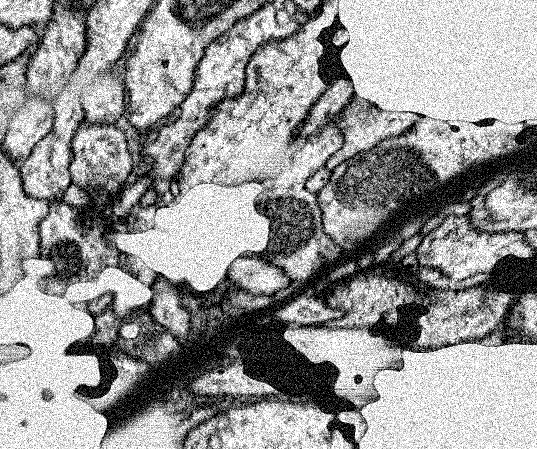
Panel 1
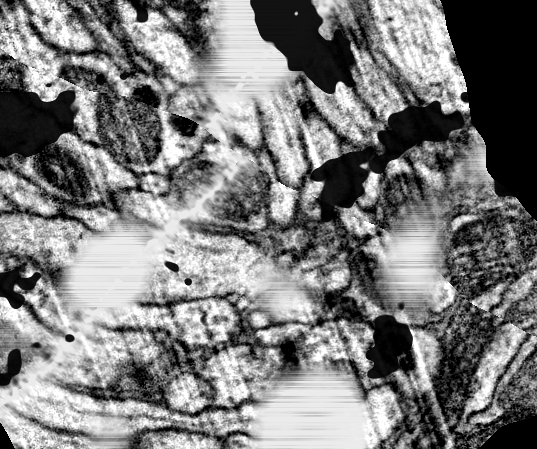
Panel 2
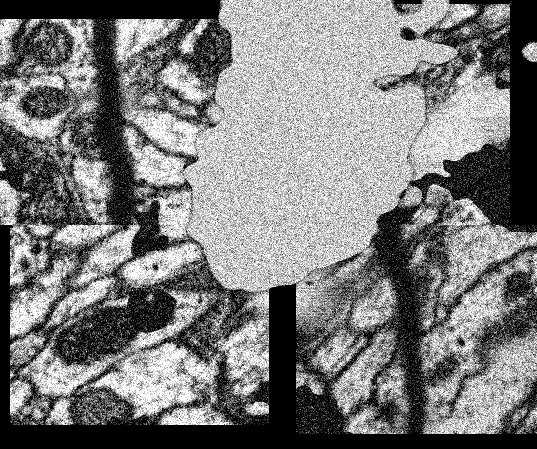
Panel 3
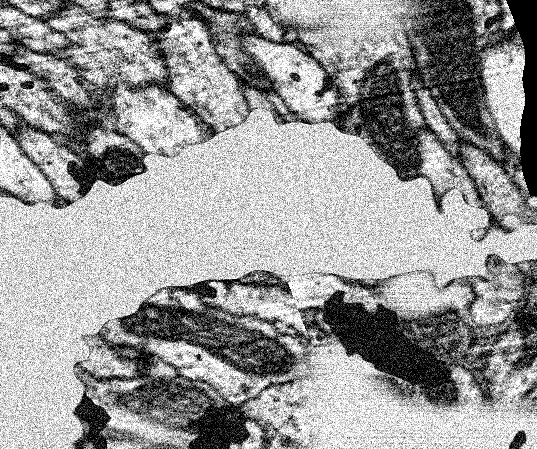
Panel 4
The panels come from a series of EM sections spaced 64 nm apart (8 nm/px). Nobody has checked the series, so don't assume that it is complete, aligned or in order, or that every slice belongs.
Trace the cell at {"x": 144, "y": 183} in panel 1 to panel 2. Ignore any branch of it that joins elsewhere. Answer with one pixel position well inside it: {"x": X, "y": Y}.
{"x": 276, "y": 334}

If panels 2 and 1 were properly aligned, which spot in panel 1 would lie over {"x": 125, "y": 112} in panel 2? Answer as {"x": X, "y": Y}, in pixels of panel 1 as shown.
{"x": 399, "y": 190}

